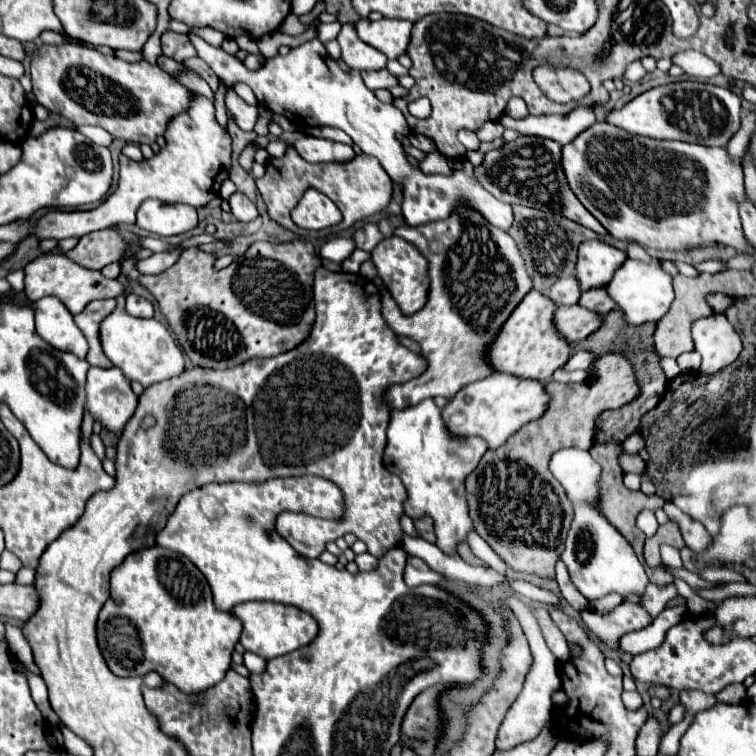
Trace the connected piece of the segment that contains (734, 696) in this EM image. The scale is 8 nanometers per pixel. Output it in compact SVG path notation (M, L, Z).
M736 683L736 685L728 685L726 689L722 689L716 699L720 703L742 703L746 699L746 687L742 683Z

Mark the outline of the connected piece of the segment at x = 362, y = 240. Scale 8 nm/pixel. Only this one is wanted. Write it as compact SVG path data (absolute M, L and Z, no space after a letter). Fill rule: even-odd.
M368 221L360 227L358 233L354 233L354 241L358 245L358 249L364 249L364 251L372 251L380 241L384 239L384 235L378 231L378 225Z

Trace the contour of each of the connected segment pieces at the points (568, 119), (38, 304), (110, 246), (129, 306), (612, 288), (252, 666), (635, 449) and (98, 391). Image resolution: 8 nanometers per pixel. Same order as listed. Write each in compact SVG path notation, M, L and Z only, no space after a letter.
M576 107L570 115L528 115L524 119L512 119L510 115L504 115L500 123L506 129L516 131L522 137L542 137L542 139L554 139L560 145L570 143L578 133L588 129L592 123L596 123L594 111L590 107Z
M42 297L38 301L26 303L36 317L38 335L50 343L54 349L74 353L78 357L86 357L88 343L82 335L82 331L76 327L74 317L70 311L66 311L64 303L54 297Z
M104 229L82 237L66 255L86 269L102 269L104 265L118 261L124 249L126 241L114 229Z
M128 295L126 297L126 313L142 319L150 319L154 315L154 307L148 299L138 297L138 295Z
M628 259L614 275L614 279L606 285L610 297L616 301L616 305L624 311L624 319L632 325L642 325L646 321L658 321L664 317L664 313L670 309L670 303L674 301L674 287L672 277L662 269L662 261L654 259L650 263Z
M246 651L246 653L244 653L244 665L246 665L246 669L248 669L250 673L262 673L264 667L266 667L266 661L264 661L262 657Z
M639 432L633 433L622 442L623 452L629 454L638 454L645 447L645 441Z
M90 367L86 393L88 413L92 419L98 421L106 431L122 433L138 405L138 397L122 371L118 371L118 367Z

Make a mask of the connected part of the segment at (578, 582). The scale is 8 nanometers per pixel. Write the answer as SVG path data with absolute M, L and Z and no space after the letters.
M562 449L556 451L550 459L552 475L562 483L566 497L574 507L574 521L570 525L566 547L562 551L562 559L570 571L572 583L578 591L588 599L600 599L612 591L626 597L628 593L644 593L648 585L648 577L644 573L642 563L638 561L632 545L612 527L612 523L598 511L600 503L600 471L602 467L592 459L588 451L582 449Z

